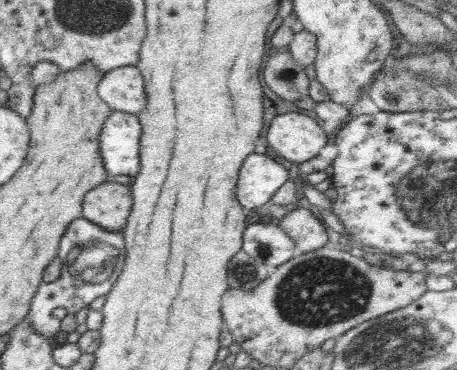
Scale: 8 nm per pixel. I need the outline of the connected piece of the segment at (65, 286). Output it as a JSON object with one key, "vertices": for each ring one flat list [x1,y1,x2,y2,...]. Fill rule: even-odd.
{"vertices":[[83,217,74,220,67,227,59,245,57,257,63,263,60,278,55,282,41,283,30,302,30,308,25,318,30,320,33,330,45,337,46,340,52,338,61,331,61,320,54,317,54,308,66,308,68,313,76,314,82,308,89,307,90,303,98,296,106,296,125,266,125,255,125,241,122,233,102,231,96,224,85,220]]}

